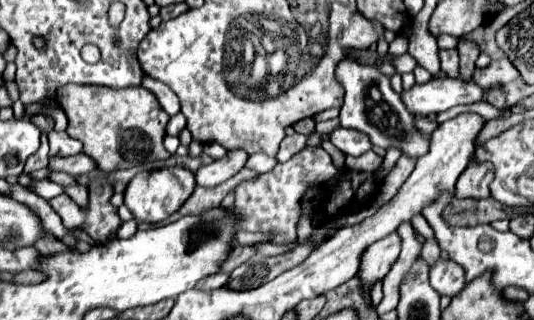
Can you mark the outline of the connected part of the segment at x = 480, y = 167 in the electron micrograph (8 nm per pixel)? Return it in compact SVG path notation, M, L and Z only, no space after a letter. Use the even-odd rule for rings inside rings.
M471 157L467 169L461 173L457 185L455 185L455 197L459 199L483 199L489 195L489 183L493 177L493 165L487 165L487 161L479 161L475 165L475 157Z

